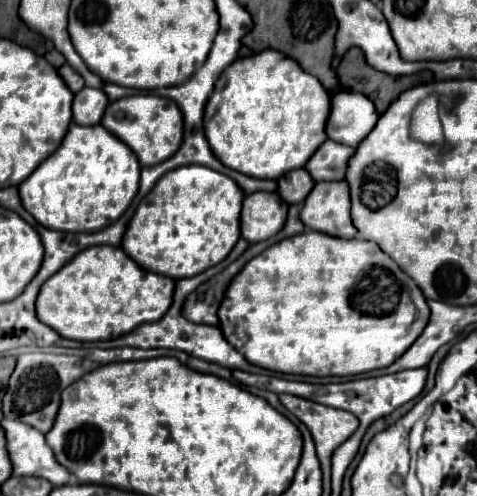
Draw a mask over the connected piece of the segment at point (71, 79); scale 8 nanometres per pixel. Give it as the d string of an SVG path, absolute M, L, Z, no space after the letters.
M62 65L62 67L58 69L58 73L60 73L60 77L66 81L66 85L68 85L68 89L70 89L72 93L78 93L78 89L84 87L84 79L82 79L70 65Z

